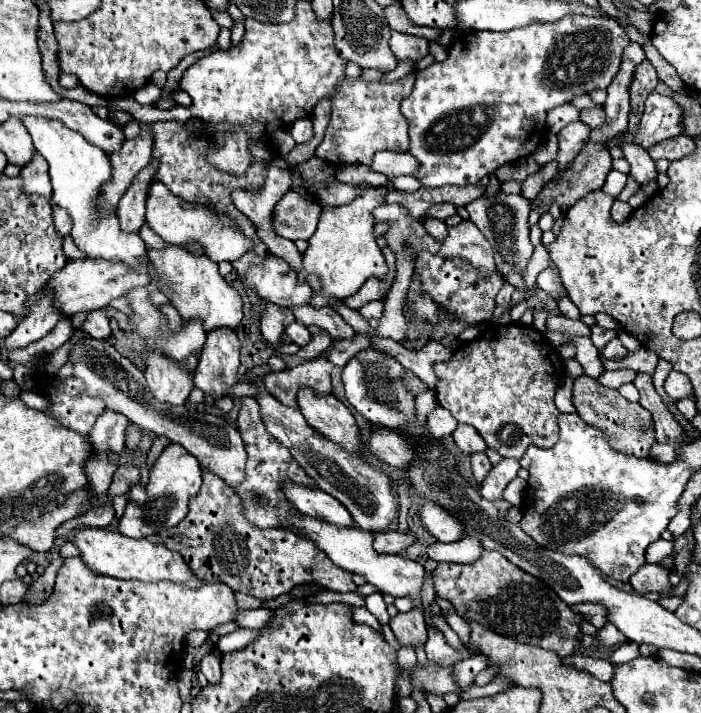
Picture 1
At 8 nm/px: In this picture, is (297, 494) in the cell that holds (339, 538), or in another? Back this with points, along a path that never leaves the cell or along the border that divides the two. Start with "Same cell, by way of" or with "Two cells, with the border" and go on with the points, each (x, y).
Two cells, with the border (300, 515), (308, 514), (308, 517), (324, 521), (324, 523), (331, 523), (336, 525), (336, 527), (348, 528), (355, 526)

